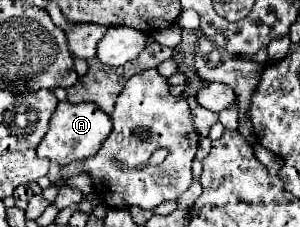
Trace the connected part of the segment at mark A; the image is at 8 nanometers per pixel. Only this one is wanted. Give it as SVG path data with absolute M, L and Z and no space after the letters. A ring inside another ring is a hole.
M62 101L62 103L58 103L56 113L50 119L50 129L48 129L46 137L38 145L38 157L46 157L52 163L58 163L62 167L72 161L88 159L102 147L102 143L108 139L110 131L112 131L110 117L104 111L96 109L96 105L92 105L92 103L72 105L68 101Z

